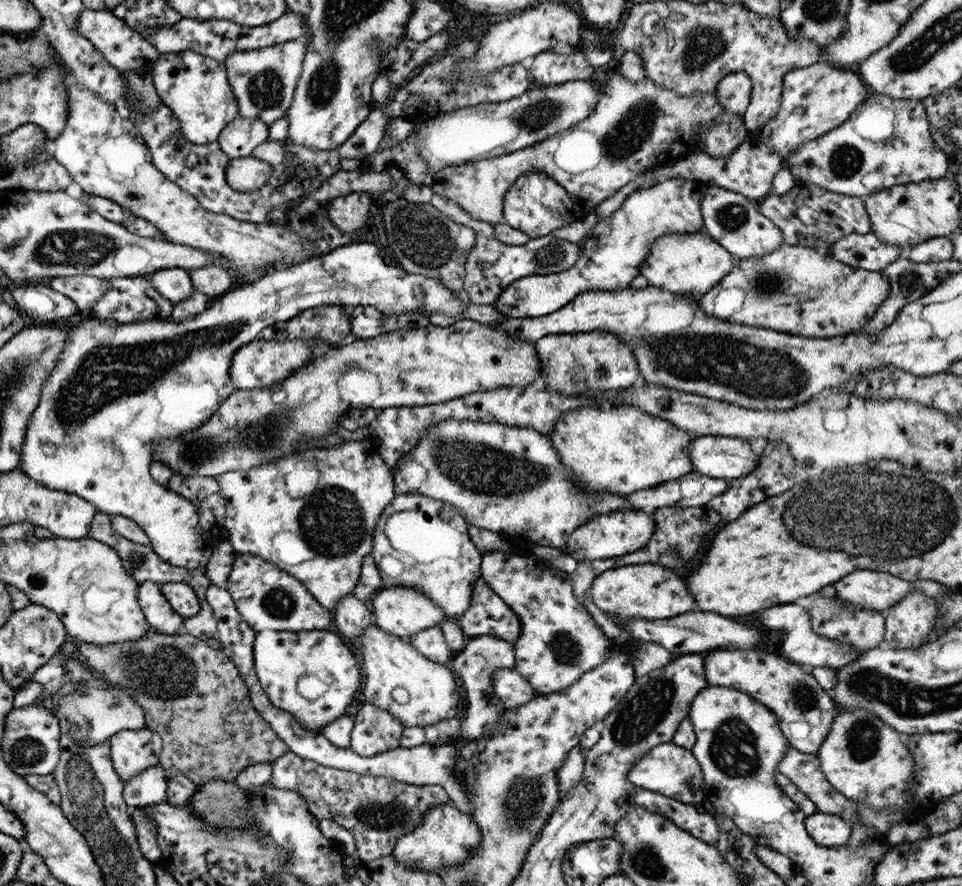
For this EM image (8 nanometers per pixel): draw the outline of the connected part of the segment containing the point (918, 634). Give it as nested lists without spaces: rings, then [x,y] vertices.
[[[921,589],[909,591],[898,603],[881,611],[883,642],[889,649],[913,649],[935,627],[937,602]]]

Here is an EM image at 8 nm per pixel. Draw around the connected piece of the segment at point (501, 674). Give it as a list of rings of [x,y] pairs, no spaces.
[[[503,667],[491,673],[491,686],[505,711],[515,709],[537,696],[527,680],[514,668]]]

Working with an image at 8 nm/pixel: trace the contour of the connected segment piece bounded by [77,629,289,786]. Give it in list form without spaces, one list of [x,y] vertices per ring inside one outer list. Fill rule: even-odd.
[[[151,629],[146,636],[137,640],[105,645],[81,642],[77,650],[81,662],[87,668],[93,672],[103,672],[101,678],[125,691],[144,710],[144,724],[162,740],[158,763],[165,771],[165,780],[169,780],[175,773],[181,773],[188,776],[195,786],[209,779],[233,781],[245,767],[269,763],[277,756],[289,752],[287,744],[275,735],[275,731],[257,713],[257,709],[251,707],[247,686],[221,648],[213,649],[205,641],[193,636],[162,635]]]

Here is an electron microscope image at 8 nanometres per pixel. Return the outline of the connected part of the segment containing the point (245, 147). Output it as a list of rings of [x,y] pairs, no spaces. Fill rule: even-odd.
[[[237,116],[223,127],[216,141],[229,159],[249,157],[256,146],[266,140],[267,128],[259,119]]]

